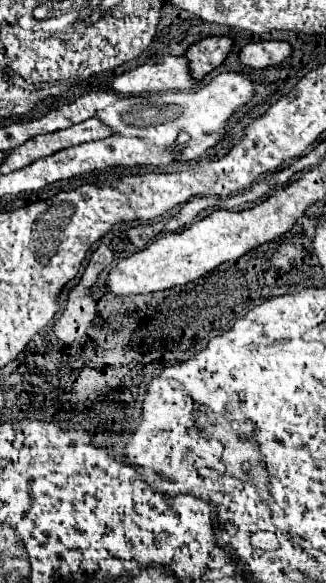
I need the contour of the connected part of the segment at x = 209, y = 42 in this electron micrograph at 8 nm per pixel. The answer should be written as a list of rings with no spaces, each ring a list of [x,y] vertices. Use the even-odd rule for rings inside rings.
[[[209,37],[195,43],[187,51],[187,59],[191,63],[191,75],[197,81],[201,81],[203,75],[211,73],[215,67],[219,67],[227,59],[231,49],[233,49],[231,37]]]

